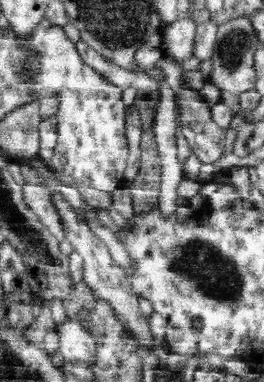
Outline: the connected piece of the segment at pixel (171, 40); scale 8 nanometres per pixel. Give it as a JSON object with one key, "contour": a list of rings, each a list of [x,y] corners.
{"contour":[[[191,17],[163,23],[160,37],[165,56],[179,64],[191,57],[195,31],[196,25]]]}

